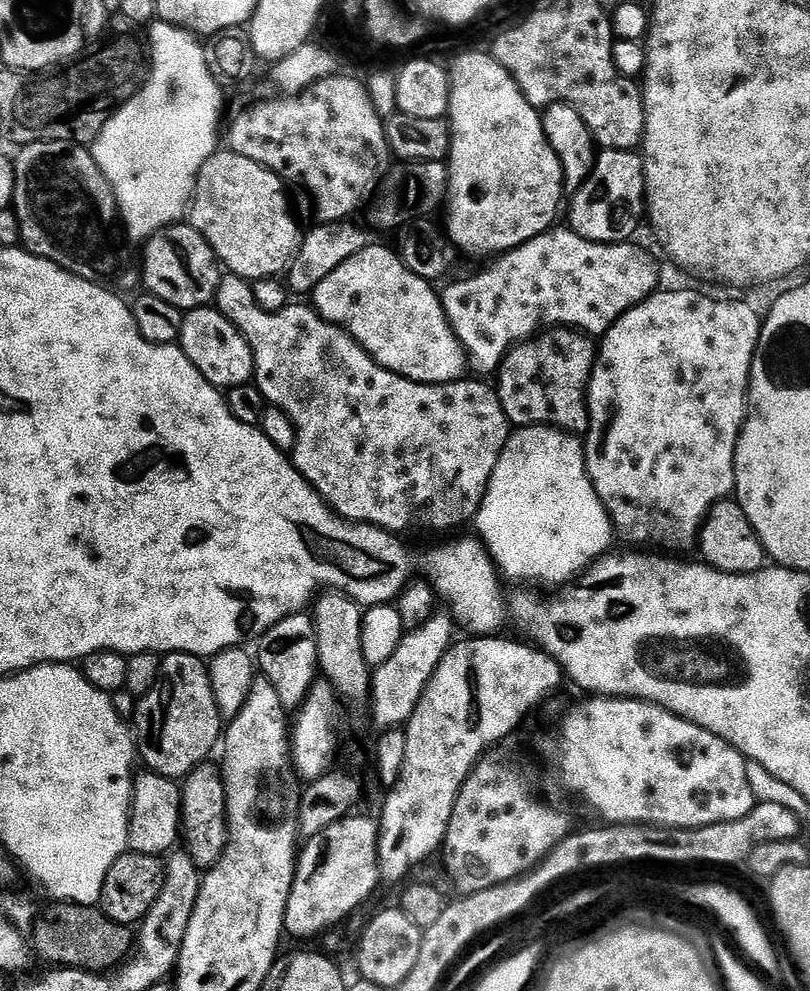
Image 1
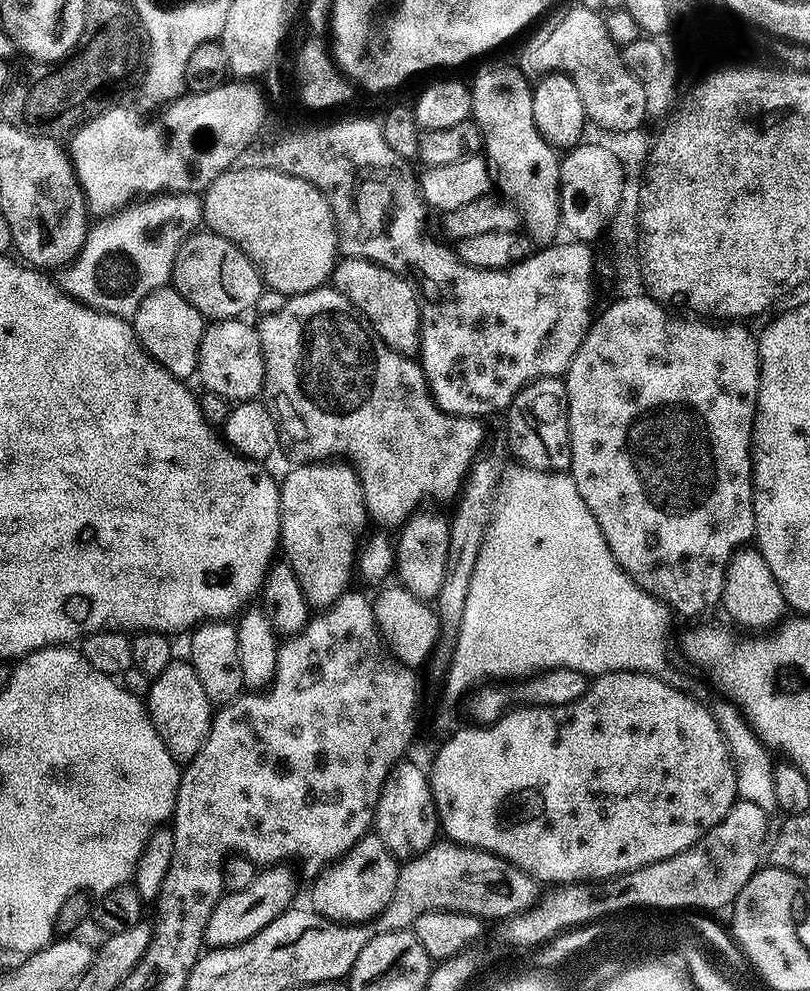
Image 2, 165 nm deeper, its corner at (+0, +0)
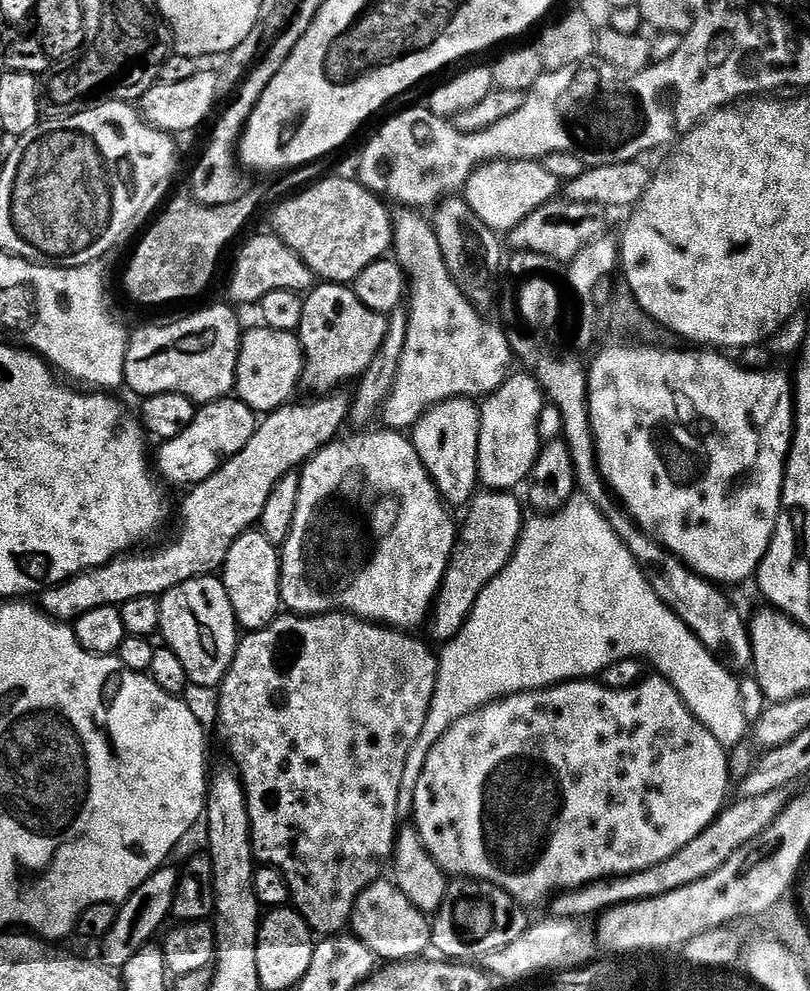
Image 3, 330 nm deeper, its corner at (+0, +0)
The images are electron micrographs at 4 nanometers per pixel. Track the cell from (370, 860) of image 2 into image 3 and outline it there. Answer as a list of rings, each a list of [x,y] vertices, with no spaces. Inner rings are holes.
[[[381,878],[373,881],[368,888],[360,892],[352,906],[350,921],[351,935],[357,936],[371,952],[384,962],[420,958],[429,951],[432,943],[432,926],[425,913],[412,905],[410,898],[402,894],[391,879]]]

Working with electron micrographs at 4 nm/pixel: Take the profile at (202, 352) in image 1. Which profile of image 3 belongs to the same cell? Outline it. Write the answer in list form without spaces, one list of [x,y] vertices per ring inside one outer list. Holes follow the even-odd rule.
[[[257,326],[243,333],[240,337],[240,351],[236,353],[236,385],[235,395],[246,406],[250,406],[257,414],[267,414],[284,407],[293,399],[296,392],[296,384],[301,383],[304,371],[304,353],[300,350],[299,339],[293,333],[279,332],[273,328]]]

